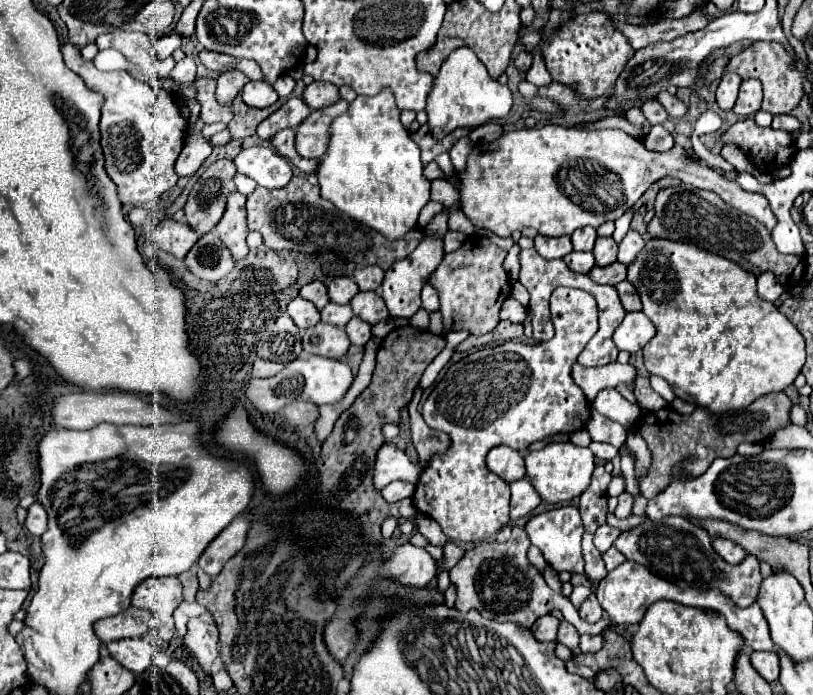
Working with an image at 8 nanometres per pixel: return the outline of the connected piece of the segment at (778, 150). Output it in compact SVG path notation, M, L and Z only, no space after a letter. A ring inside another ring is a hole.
M750 118L736 122L720 138L724 144L732 142L742 148L762 172L772 172L784 166L794 152L794 140L790 132L760 128Z

